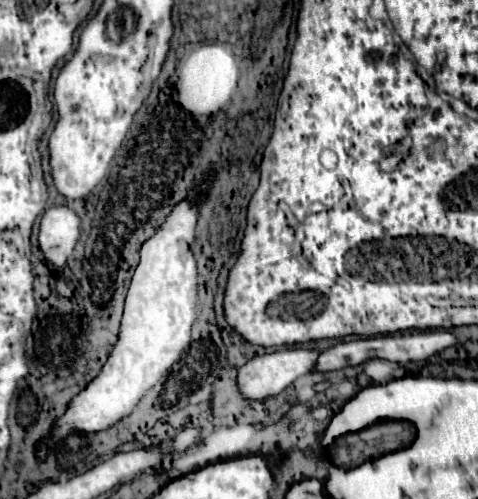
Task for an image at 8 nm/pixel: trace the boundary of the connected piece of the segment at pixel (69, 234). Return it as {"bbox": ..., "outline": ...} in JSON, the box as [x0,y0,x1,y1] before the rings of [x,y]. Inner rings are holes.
{"bbox":[38,205,80,267],"outline":[[[64,205],[50,207],[42,215],[38,229],[38,245],[50,265],[64,267],[68,255],[78,241],[78,227],[80,217]]]}

